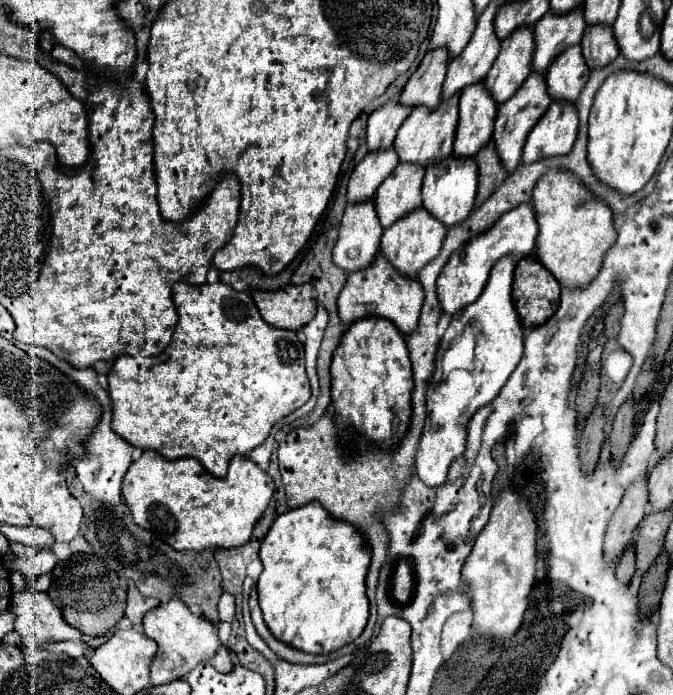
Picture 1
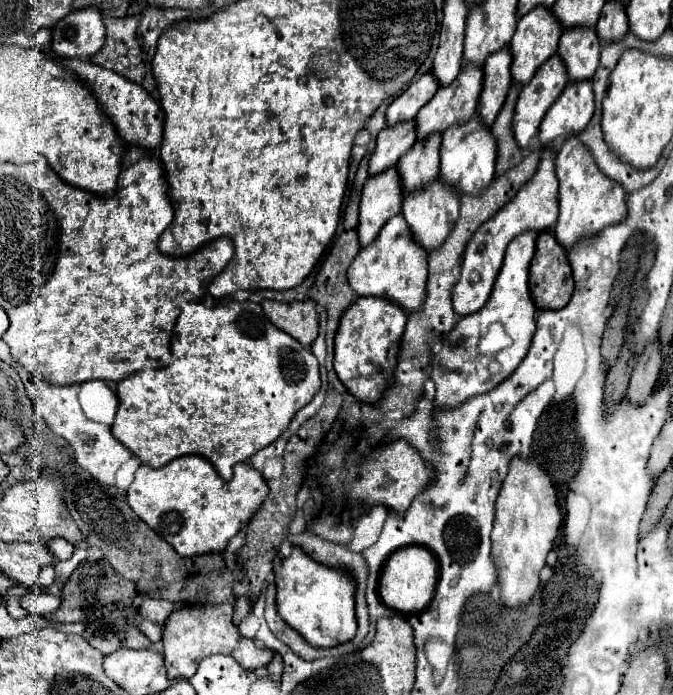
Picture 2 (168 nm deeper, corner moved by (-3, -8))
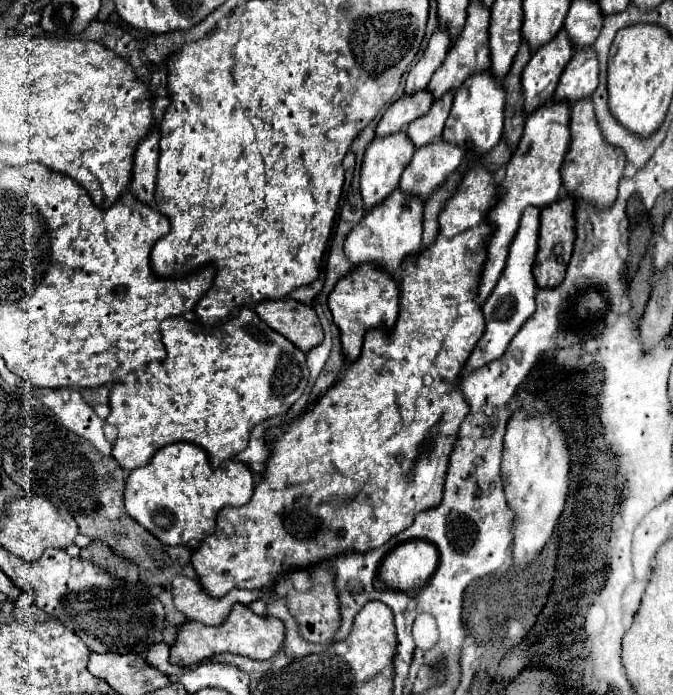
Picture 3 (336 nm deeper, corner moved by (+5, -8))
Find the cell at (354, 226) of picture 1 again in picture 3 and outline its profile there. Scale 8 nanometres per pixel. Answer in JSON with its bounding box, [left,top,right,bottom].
[360,133,414,211]

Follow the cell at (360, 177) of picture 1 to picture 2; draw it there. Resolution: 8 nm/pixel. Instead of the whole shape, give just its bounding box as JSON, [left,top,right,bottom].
[370,119,416,175]

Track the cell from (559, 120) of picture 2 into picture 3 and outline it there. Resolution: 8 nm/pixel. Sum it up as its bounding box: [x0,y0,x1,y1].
[556,49,598,101]

